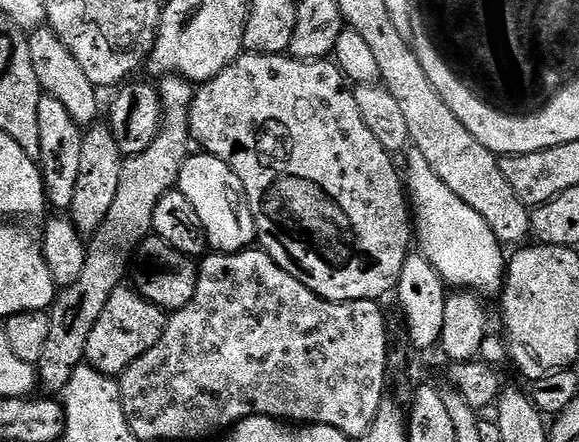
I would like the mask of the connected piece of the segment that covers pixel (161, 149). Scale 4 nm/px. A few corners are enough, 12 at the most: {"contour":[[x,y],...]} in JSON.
{"contour":[[157,79],[162,127],[123,161],[84,272],[48,311],[36,367],[61,395],[192,153],[195,83]]}

